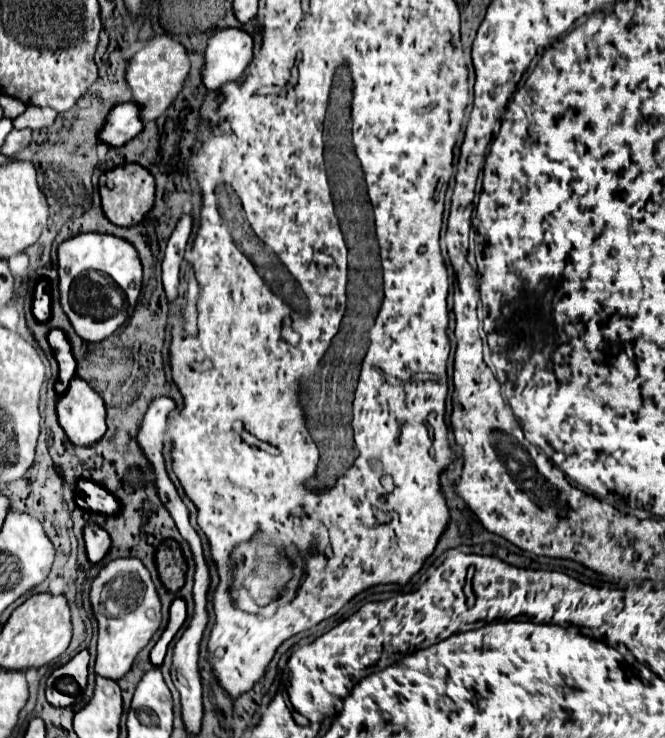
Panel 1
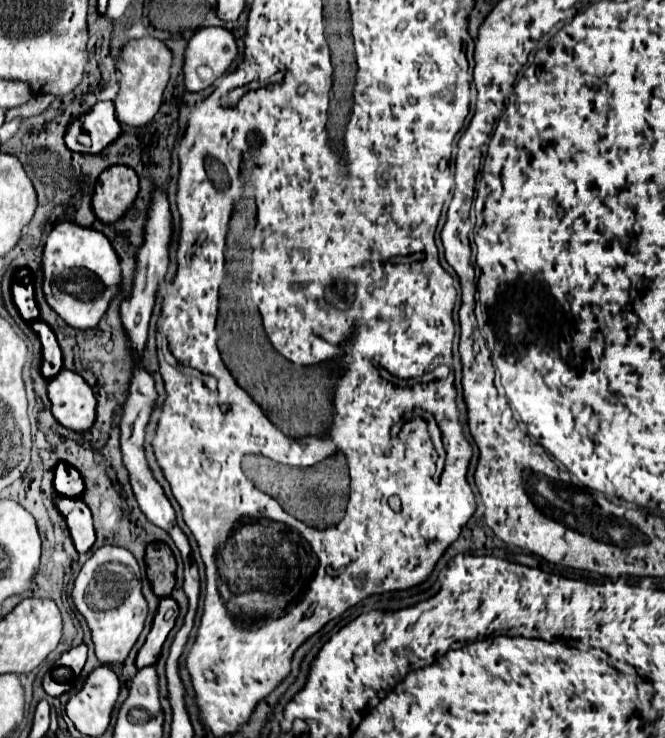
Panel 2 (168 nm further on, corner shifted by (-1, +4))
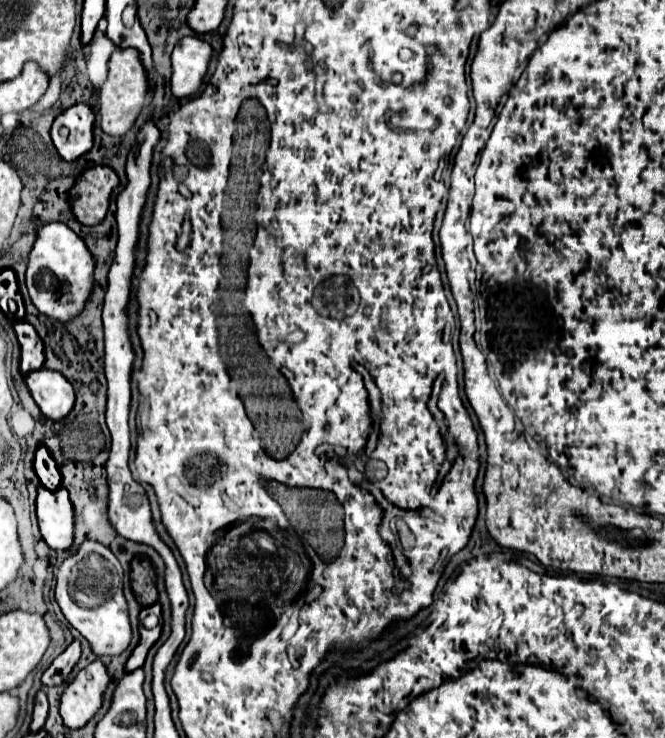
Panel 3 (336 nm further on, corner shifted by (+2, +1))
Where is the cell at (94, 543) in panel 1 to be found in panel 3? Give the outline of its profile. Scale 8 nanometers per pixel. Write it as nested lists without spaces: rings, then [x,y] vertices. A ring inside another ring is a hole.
[[[39,487],[37,495],[39,529],[47,545],[55,551],[67,551],[75,539],[75,509],[65,487],[55,493]]]

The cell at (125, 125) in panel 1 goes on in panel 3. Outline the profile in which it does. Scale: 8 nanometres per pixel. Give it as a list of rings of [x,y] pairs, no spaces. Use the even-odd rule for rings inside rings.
[[[79,103],[79,105],[73,105],[67,111],[63,111],[51,127],[51,137],[53,137],[53,143],[59,151],[59,155],[65,161],[77,161],[87,151],[91,151],[93,127],[95,127],[95,111],[91,105]],[[61,127],[69,129],[67,137],[63,137],[59,133]]]

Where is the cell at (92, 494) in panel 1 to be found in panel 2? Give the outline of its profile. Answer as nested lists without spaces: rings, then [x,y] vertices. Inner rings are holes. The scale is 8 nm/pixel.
[[[58,462],[54,468],[54,488],[62,496],[80,498],[84,492],[84,482],[76,468],[72,468],[66,462]]]

